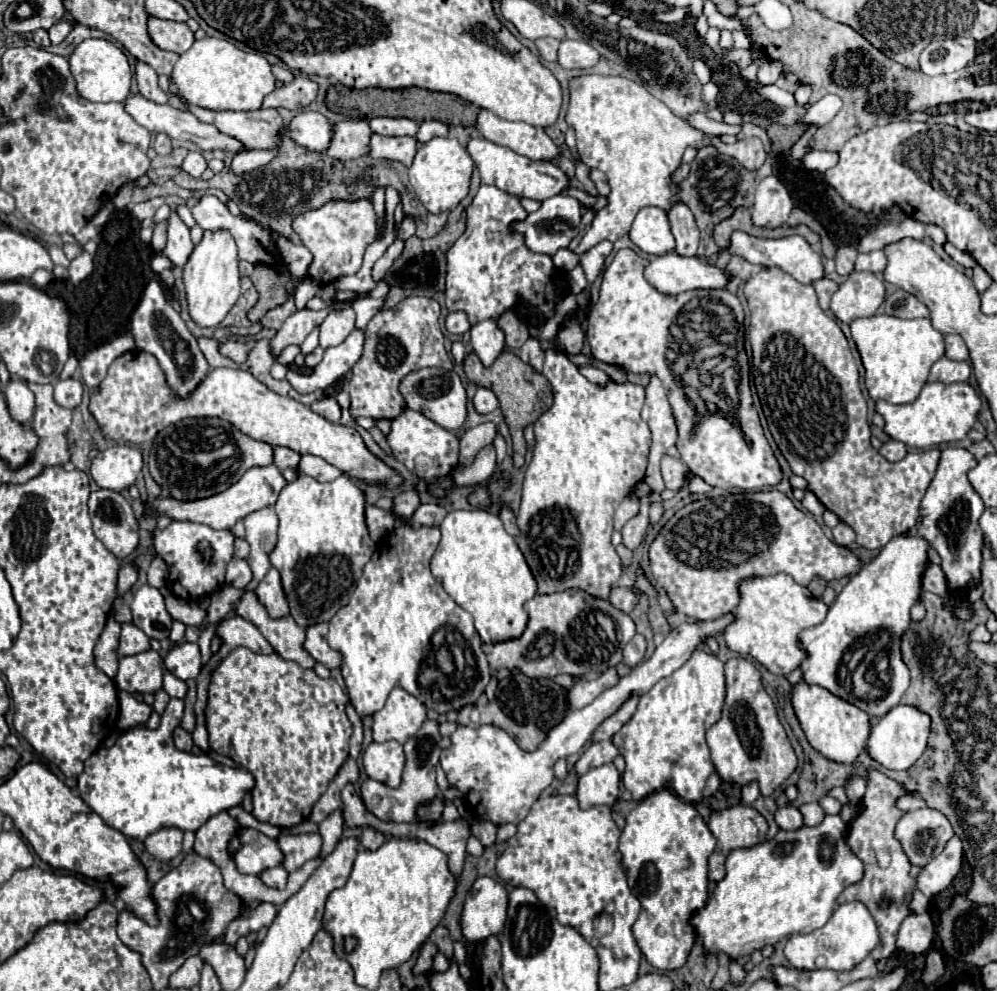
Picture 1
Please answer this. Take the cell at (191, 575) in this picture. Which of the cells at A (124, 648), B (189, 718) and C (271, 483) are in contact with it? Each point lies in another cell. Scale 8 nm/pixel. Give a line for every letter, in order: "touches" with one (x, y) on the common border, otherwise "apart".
A: apart
B: apart
C: touches (202, 523)

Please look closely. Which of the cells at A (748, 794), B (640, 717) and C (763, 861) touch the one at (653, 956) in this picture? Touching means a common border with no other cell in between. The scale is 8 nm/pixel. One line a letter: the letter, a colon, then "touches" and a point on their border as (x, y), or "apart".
A: apart
B: touches (671, 792)
C: touches (694, 914)

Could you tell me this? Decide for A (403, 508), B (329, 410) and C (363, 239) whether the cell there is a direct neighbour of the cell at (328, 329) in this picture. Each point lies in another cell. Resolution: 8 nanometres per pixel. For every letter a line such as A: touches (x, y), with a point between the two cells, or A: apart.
A: apart
B: apart
C: apart

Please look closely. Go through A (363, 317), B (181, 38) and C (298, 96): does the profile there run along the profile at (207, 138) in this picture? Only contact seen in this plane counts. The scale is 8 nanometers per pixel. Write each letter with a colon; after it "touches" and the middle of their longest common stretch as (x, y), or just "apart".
A: apart
B: apart
C: apart

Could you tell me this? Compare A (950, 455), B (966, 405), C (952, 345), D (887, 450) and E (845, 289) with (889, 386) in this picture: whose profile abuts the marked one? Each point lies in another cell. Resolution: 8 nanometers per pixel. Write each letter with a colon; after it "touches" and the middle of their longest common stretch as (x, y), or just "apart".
A: apart
B: touches (902, 404)
C: touches (944, 345)
D: apart
E: touches (864, 317)

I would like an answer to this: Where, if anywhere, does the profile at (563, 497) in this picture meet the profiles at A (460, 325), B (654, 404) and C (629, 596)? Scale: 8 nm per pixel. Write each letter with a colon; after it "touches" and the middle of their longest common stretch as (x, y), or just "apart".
A: apart
B: touches (649, 430)
C: touches (610, 590)

